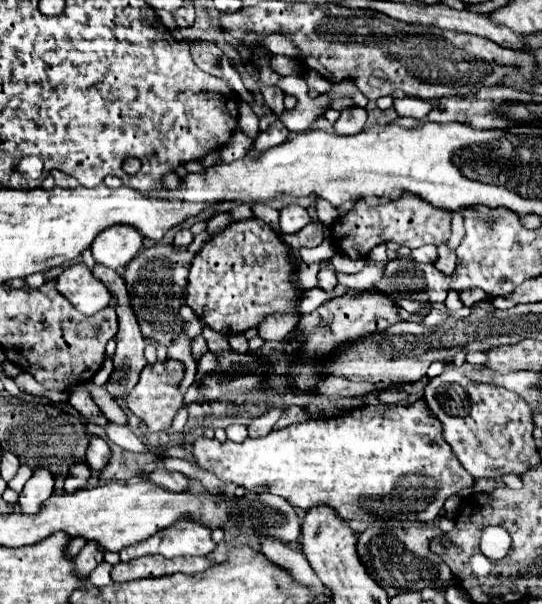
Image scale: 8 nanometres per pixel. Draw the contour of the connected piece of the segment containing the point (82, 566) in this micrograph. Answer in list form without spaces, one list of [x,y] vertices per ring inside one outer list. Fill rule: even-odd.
[[[90,541],[76,555],[74,561],[76,561],[76,573],[78,575],[90,575],[90,571],[104,561],[104,551],[100,549],[100,545],[96,545],[96,541]]]

